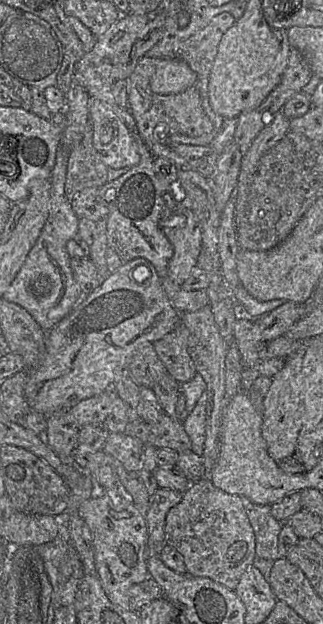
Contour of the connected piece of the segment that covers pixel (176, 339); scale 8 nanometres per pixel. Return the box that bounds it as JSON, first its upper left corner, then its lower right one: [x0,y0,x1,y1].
[153,316,196,384]

